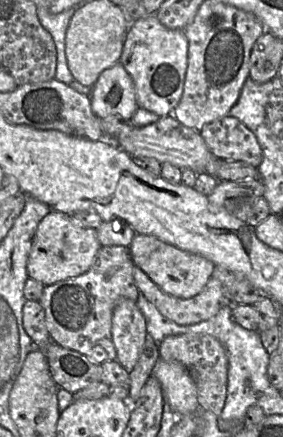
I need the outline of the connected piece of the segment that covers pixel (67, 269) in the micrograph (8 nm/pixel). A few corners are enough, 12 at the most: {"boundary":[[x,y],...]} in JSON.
{"boundary":[[50,211],[38,224],[29,278],[49,286],[87,272],[97,230]]}

